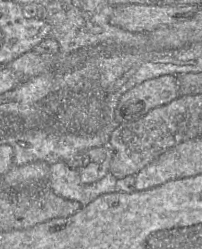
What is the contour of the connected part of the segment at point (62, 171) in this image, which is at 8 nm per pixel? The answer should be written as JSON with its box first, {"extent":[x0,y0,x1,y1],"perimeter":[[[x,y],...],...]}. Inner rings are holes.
{"extent":[49,162,117,206],"perimeter":[[[65,162],[50,165],[49,187],[52,191],[68,200],[87,206],[97,197],[115,192],[117,179],[108,172],[101,180],[92,184],[83,184],[77,170],[70,169]]]}

